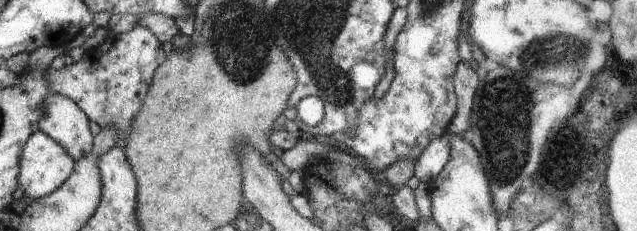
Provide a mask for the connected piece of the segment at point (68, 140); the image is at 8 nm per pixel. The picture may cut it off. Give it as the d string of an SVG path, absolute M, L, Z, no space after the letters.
M50 93L45 97L43 116L37 124L40 132L49 135L77 162L95 149L89 123L88 116L71 99Z

